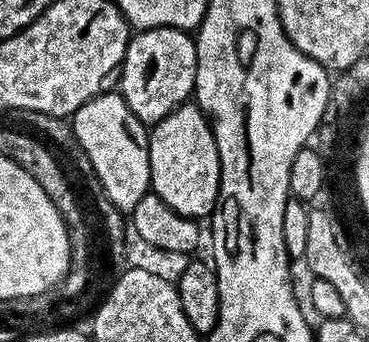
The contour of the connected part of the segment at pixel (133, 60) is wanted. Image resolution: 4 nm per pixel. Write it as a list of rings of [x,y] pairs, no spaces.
[[[146,28],[137,31],[126,46],[124,60],[118,69],[120,97],[130,106],[130,110],[138,119],[151,126],[158,123],[166,114],[173,112],[179,104],[185,103],[195,93],[196,71],[198,70],[198,54],[195,39],[183,28]]]

